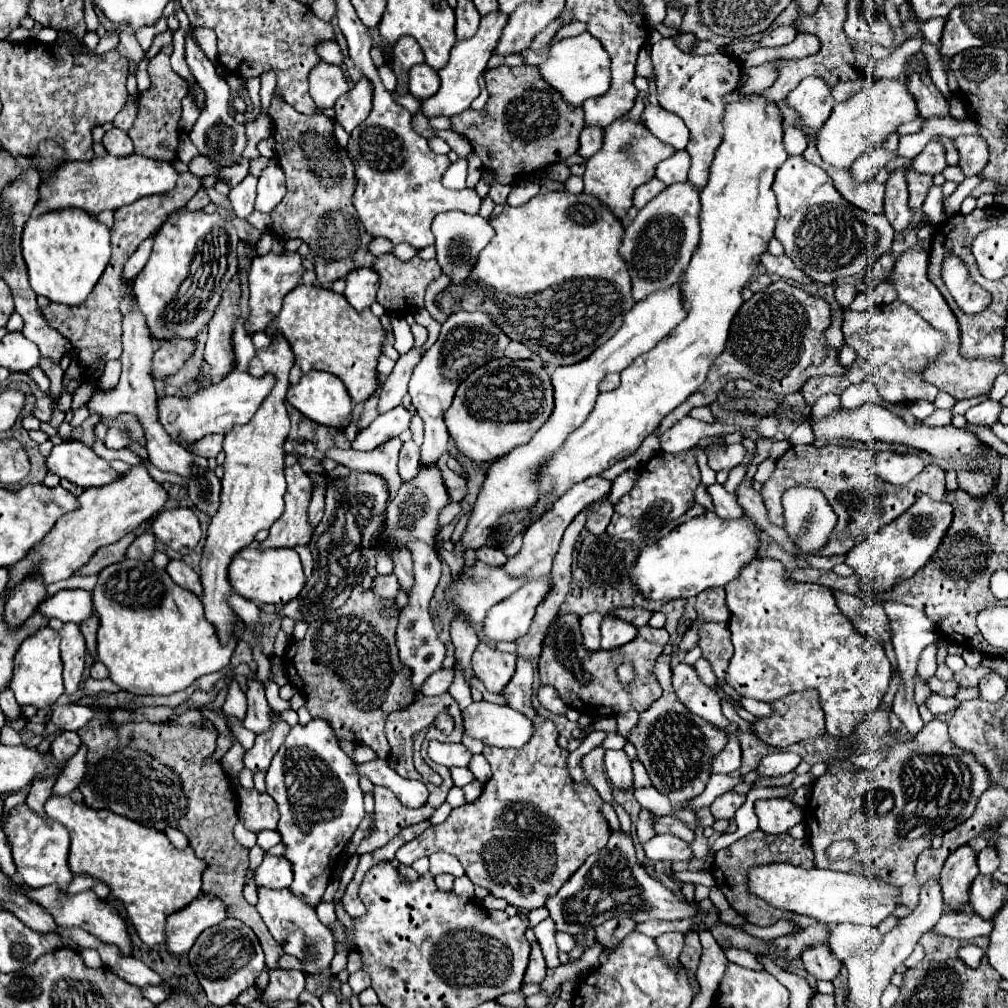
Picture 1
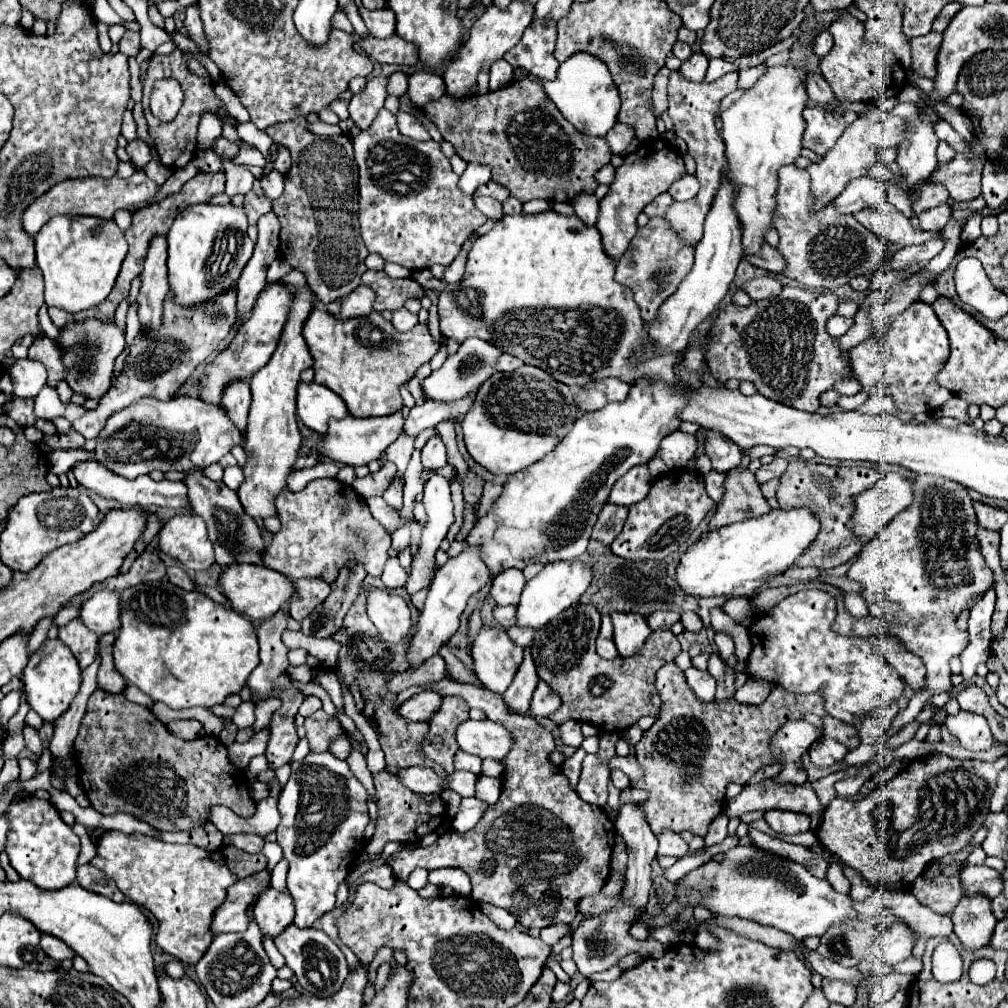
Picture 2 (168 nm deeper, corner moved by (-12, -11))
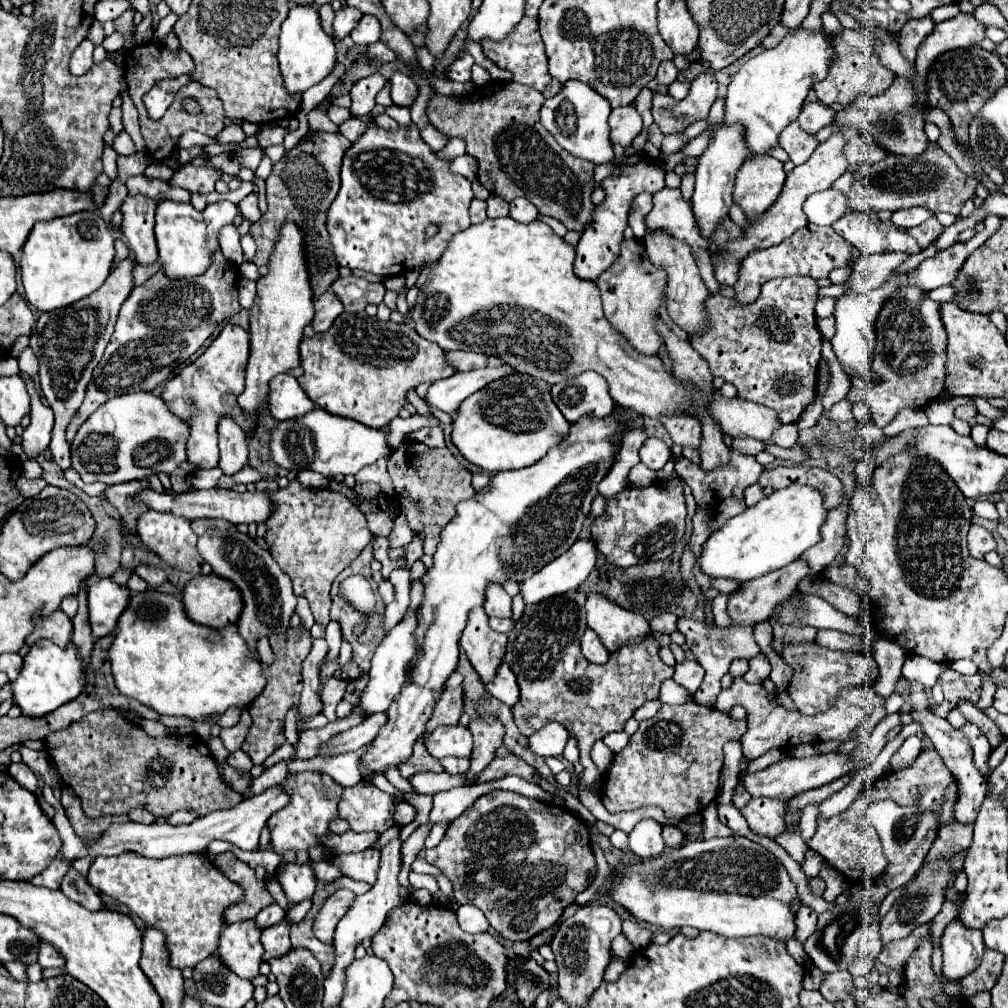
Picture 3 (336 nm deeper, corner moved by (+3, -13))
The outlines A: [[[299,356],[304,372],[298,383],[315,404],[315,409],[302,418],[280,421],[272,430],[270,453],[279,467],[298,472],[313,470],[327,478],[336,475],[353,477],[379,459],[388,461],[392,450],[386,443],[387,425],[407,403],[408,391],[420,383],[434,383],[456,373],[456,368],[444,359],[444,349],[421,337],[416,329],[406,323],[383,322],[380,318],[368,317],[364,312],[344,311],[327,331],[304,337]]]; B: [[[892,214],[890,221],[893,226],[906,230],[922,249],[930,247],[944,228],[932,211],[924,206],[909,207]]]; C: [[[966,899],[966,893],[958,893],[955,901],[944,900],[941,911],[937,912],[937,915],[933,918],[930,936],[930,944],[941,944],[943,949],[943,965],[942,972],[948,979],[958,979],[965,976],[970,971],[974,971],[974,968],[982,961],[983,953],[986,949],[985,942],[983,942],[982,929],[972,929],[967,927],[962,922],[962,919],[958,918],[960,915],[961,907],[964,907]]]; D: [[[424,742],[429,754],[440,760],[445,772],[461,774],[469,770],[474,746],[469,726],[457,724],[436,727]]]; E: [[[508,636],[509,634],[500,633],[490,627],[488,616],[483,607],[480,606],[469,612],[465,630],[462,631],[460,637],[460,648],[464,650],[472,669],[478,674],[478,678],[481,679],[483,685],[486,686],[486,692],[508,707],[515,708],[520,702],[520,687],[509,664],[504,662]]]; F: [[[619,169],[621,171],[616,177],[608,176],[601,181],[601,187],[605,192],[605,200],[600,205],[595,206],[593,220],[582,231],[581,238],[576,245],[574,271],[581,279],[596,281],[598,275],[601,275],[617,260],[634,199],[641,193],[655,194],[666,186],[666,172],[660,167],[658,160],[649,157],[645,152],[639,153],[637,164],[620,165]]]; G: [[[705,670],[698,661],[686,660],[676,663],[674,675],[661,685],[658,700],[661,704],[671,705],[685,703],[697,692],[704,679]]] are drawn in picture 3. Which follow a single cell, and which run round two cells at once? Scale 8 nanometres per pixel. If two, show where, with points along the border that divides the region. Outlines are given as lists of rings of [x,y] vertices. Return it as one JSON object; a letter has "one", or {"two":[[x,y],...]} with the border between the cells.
{"A":{"two":[[315,408],[319,406],[335,415],[386,429]]},"B":{"two":[[933,215],[919,223],[906,230]]},"C":{"two":[[957,918],[953,918],[944,927],[941,931],[939,942]]},"D":{"two":[[469,758],[449,755],[439,759]]},"E":{"two":[[503,661],[496,671],[495,677],[487,686]]},"F":"one","G":{"two":[[671,678],[681,686],[691,696]]}}

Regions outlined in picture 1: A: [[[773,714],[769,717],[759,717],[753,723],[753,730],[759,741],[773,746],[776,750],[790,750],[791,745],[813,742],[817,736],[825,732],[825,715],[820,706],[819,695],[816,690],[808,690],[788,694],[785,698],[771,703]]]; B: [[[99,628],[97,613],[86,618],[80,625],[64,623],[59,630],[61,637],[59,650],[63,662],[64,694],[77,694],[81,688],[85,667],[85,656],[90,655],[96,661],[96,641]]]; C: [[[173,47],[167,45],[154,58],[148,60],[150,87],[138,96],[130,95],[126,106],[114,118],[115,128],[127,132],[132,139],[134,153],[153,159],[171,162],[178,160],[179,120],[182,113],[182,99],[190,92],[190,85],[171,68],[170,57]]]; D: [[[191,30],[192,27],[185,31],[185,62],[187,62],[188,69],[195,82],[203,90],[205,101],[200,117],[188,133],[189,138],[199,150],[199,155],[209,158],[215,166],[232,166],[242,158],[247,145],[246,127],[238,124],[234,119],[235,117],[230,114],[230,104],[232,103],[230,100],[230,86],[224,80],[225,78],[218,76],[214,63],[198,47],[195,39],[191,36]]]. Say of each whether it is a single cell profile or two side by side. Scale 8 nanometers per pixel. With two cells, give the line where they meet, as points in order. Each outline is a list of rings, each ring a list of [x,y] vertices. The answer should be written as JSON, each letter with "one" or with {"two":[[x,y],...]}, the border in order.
{"A":"one","B":{"two":[[79,625],[78,627],[83,636],[88,654]]},"C":{"two":[[138,96],[136,98],[136,117],[127,133]]},"D":"one"}

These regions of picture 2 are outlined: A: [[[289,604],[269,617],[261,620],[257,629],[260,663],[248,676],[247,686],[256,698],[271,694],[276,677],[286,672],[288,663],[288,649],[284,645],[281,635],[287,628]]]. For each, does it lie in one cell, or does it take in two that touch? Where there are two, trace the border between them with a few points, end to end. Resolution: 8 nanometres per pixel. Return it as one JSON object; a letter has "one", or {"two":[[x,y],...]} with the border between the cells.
{"A":"one"}

